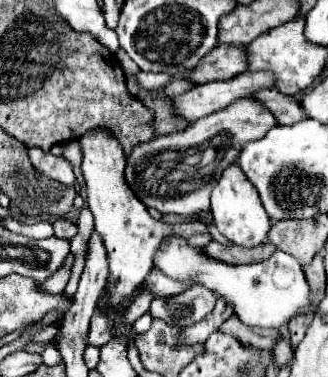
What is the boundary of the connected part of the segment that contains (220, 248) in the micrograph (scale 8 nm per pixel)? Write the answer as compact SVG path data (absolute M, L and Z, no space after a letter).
M211 241L209 245L203 247L203 251L207 257L227 263L227 265L249 265L249 263L259 263L271 257L275 251L275 245L263 243L253 249L247 249L247 247L237 247L237 245L227 247L227 245L221 245L219 241Z

